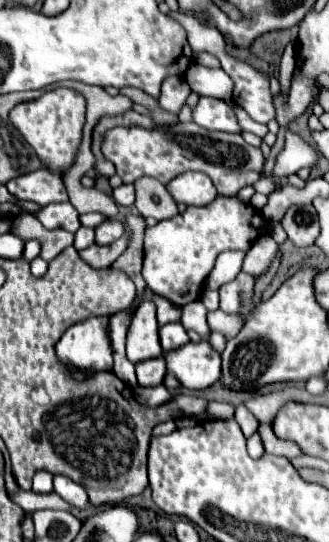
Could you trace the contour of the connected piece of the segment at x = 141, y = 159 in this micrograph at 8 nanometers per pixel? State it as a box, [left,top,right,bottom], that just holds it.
[102,123,264,195]

